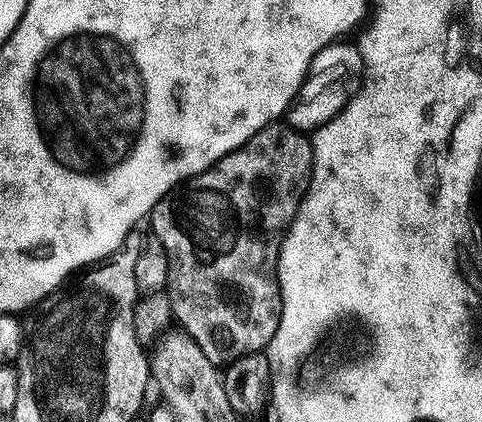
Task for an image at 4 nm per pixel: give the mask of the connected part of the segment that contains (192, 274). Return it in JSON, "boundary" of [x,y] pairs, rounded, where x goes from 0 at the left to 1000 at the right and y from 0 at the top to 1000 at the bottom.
{"boundary":[[[564,291],[554,296],[533,320],[525,320],[500,348],[475,358],[450,386],[442,386],[425,405],[417,405],[405,419],[390,419],[378,438],[355,450],[330,474],[309,507],[320,569],[342,585],[342,604],[351,614],[351,652],[346,654],[346,706],[355,711],[355,746],[367,763],[378,787],[390,789],[409,818],[425,836],[425,851],[434,851],[448,870],[469,867],[490,855],[494,846],[506,846],[510,836],[544,839],[554,825],[558,803],[566,803],[566,784],[575,784],[575,765],[583,749],[583,713],[579,699],[579,590],[587,581],[587,559],[608,528],[616,500],[624,491],[631,462],[645,431],[645,398],[649,396],[649,348],[645,327],[627,306],[612,306],[593,291]]]}

